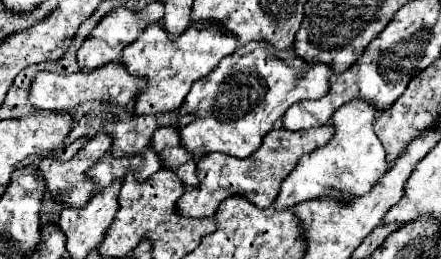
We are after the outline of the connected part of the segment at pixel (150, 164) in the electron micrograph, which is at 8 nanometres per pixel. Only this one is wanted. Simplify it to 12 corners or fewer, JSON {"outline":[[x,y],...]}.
{"outline":[[145,149],[139,179],[145,181],[161,169],[161,159]]}

